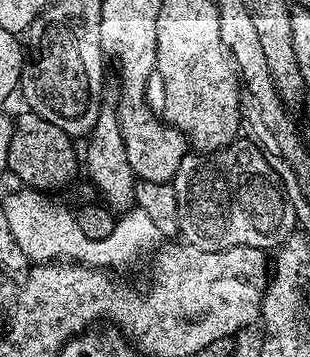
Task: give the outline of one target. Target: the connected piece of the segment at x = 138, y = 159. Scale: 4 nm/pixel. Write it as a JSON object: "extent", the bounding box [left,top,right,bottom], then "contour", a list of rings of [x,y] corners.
{"extent":[118,83,189,182],"contour":[[[127,83],[127,107],[123,107],[118,117],[125,153],[136,180],[172,182],[181,161],[189,154],[187,136],[164,123],[154,110],[143,111],[143,107],[139,107],[139,83]]]}

